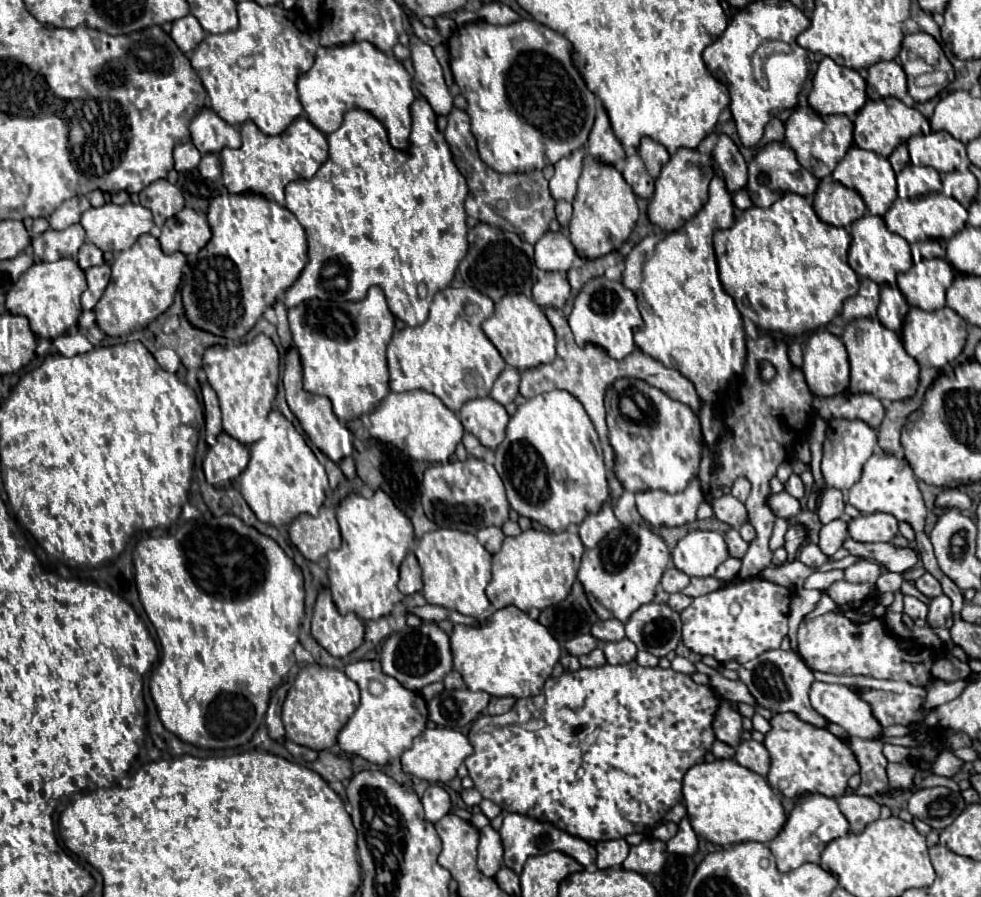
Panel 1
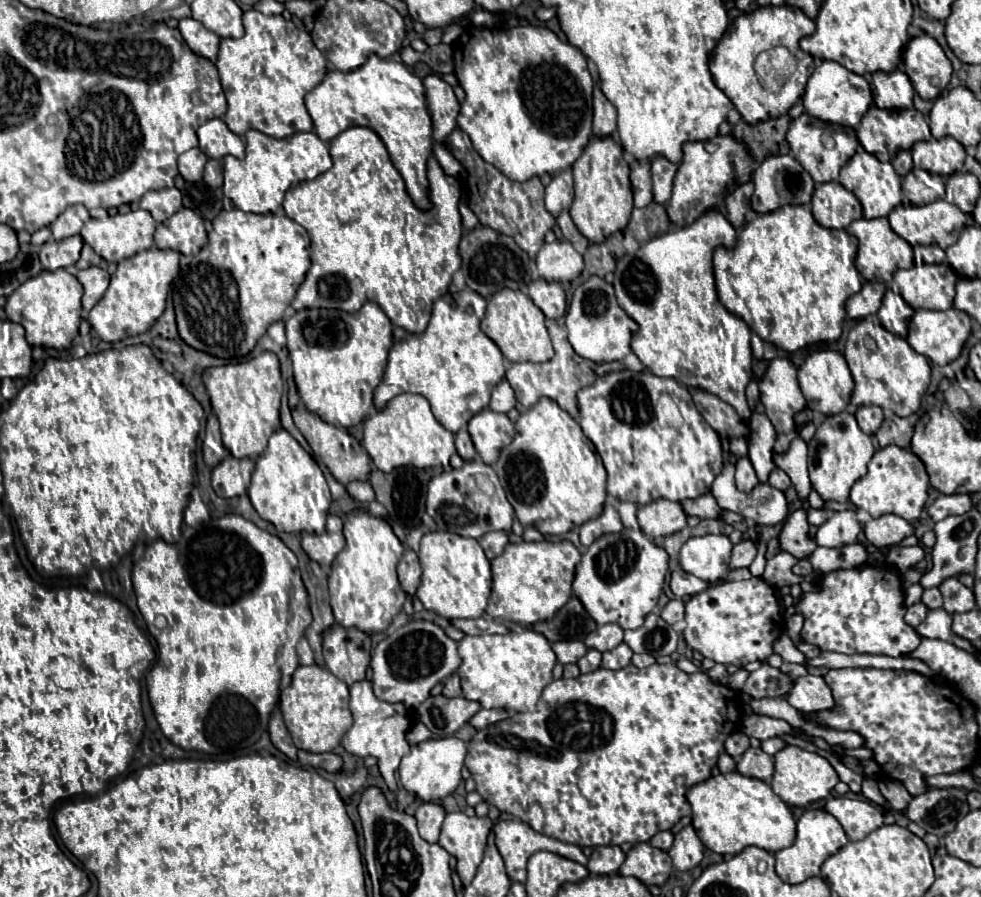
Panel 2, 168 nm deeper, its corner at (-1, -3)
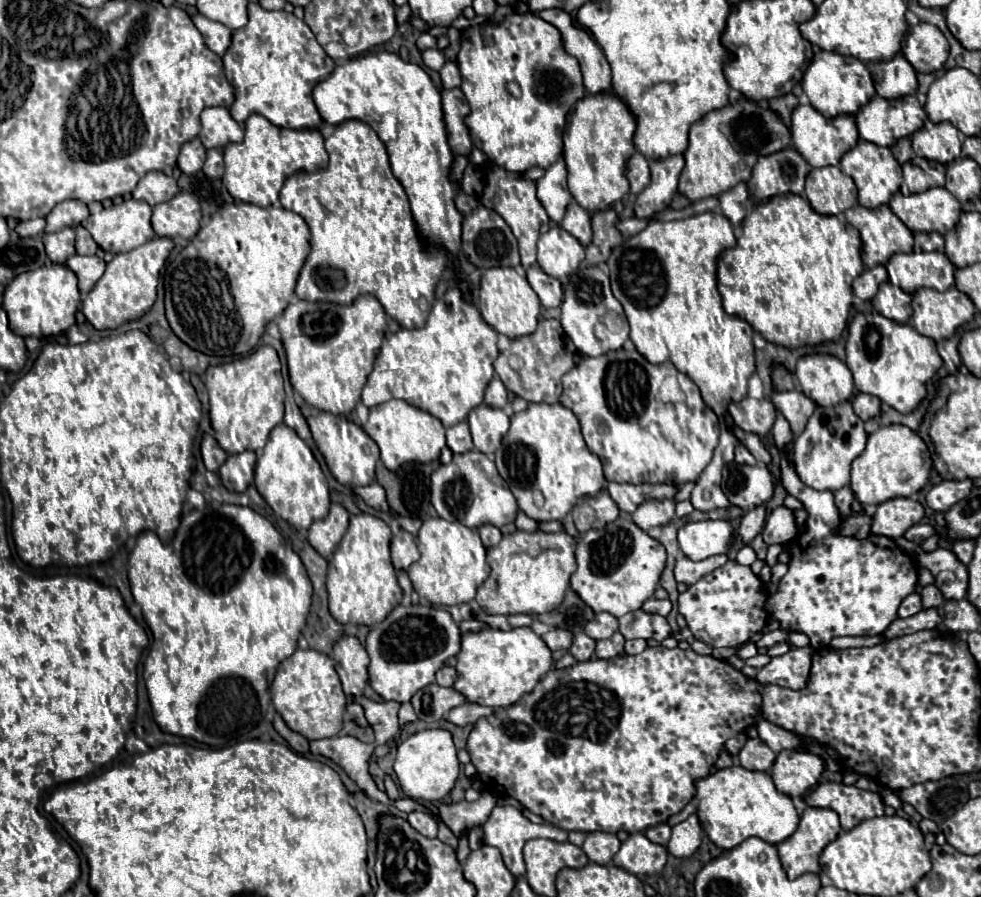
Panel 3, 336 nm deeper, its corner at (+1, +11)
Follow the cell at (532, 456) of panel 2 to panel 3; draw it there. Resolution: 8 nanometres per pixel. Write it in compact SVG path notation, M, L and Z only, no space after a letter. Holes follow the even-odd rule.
M531 403L525 411L515 413L511 417L511 429L503 437L503 445L495 451L495 463L497 463L497 471L499 471L501 479L507 483L507 487L515 495L519 509L535 521L565 519L565 515L569 515L569 511L573 509L577 499L597 497L597 493L605 485L601 459L593 451L589 451L575 413L567 407L563 407L561 403L553 403L553 405Z

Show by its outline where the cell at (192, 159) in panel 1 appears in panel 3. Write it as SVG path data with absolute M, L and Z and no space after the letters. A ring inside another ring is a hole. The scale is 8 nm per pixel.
M199 137L187 141L181 145L181 151L179 151L179 159L177 159L177 165L183 173L197 173L205 163L205 147L203 143L199 141Z

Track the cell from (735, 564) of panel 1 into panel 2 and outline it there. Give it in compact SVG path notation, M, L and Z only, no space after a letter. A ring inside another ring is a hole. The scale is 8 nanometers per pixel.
M743 539L741 543L737 543L733 547L733 555L731 555L731 569L737 567L749 567L751 561L757 555L757 545L751 539Z

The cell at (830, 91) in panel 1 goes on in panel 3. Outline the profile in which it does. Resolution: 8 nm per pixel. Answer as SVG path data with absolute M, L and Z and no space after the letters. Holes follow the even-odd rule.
M819 51L813 57L811 65L807 67L807 71L801 79L801 87L803 87L805 95L809 97L811 105L825 117L835 117L841 113L855 115L857 109L875 95L873 79L871 79L871 73L865 67L865 63L861 63L855 57L847 57L847 55L839 55L839 53L831 53L831 51Z

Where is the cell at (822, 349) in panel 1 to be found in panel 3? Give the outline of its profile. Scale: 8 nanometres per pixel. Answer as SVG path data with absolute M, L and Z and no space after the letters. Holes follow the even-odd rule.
M813 353L797 361L795 379L801 391L821 407L851 399L853 375L849 367L833 355Z

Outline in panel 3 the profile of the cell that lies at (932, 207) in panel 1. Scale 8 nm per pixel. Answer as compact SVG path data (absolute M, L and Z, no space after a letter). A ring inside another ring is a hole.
M933 187L907 197L897 193L889 201L889 207L913 233L937 231L945 235L957 225L961 215L959 201L945 187Z

